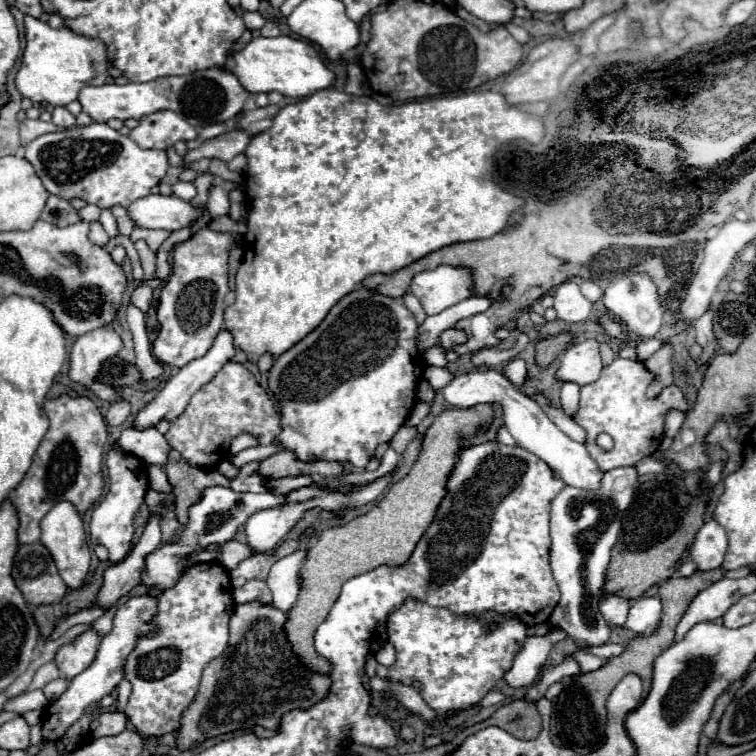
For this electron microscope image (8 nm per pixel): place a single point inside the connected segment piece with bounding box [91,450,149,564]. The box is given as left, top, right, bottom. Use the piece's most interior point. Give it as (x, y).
(112, 522)

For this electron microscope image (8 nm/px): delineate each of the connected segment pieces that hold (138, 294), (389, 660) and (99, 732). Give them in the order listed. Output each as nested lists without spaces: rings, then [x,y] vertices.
[[[137,286],[131,296],[131,304],[135,304],[143,314],[149,310],[153,298],[153,290],[149,286]]]
[[[385,644],[377,654],[375,654],[375,658],[377,658],[377,662],[379,664],[383,664],[383,666],[393,666],[395,664],[395,648],[391,646],[391,644]]]
[[[103,712],[99,716],[95,716],[91,720],[91,728],[89,728],[89,734],[93,738],[99,738],[99,736],[111,736],[111,734],[119,734],[125,730],[125,724],[127,724],[127,718],[123,712]]]

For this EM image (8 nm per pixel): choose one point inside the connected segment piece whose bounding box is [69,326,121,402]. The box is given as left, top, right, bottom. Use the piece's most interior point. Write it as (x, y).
(92, 349)

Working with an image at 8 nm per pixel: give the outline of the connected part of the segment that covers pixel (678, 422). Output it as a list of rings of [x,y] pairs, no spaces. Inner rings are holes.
[[[673,410],[667,420],[665,420],[665,437],[674,438],[684,422],[685,414],[678,410]]]

